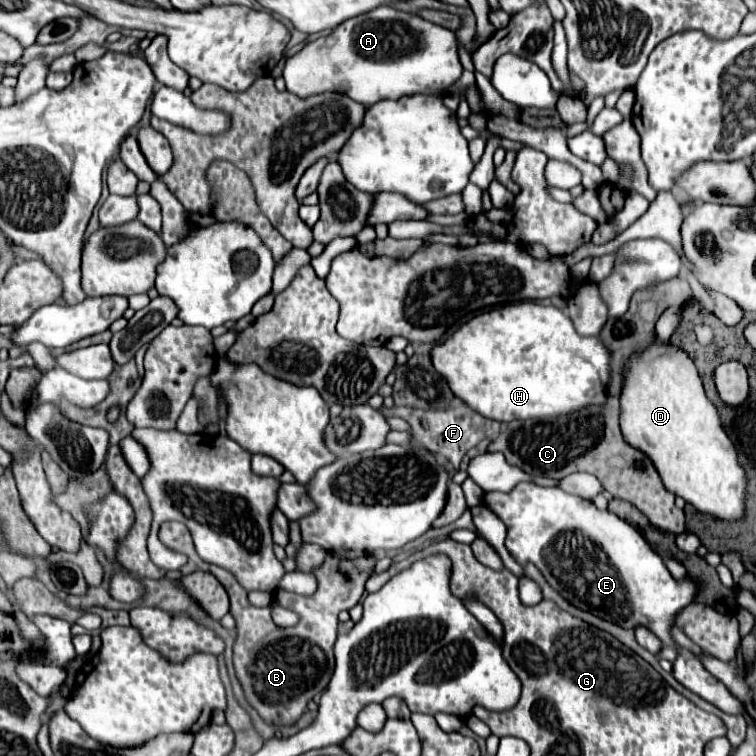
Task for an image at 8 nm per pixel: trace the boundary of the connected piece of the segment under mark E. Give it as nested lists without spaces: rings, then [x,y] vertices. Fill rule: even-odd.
[[[518,483],[510,493],[498,493],[498,491],[486,493],[486,495],[484,495],[484,503],[504,521],[504,525],[506,525],[506,529],[508,529],[506,549],[508,549],[520,563],[532,561],[532,563],[544,573],[544,577],[548,579],[548,583],[550,583],[552,587],[560,589],[560,593],[564,593],[564,597],[566,597],[572,605],[576,605],[576,607],[580,607],[580,609],[586,609],[586,611],[592,611],[594,615],[598,615],[598,617],[602,617],[602,619],[608,619],[608,621],[612,621],[612,623],[616,623],[616,625],[622,625],[624,629],[634,629],[634,627],[638,627],[638,625],[644,625],[644,627],[648,627],[656,637],[670,637],[670,629],[672,629],[672,619],[674,619],[674,615],[676,615],[682,607],[686,607],[688,603],[692,603],[692,601],[696,599],[698,583],[696,583],[692,577],[674,579],[674,577],[670,575],[670,571],[666,569],[662,557],[650,547],[650,543],[640,535],[640,531],[638,531],[634,525],[630,525],[628,521],[616,517],[616,515],[610,513],[610,511],[600,511],[600,509],[596,509],[594,503],[588,501],[588,499],[582,499],[582,497],[578,497],[578,495],[564,493],[564,491],[558,489],[558,487],[538,487],[538,485],[534,485],[534,483]]]

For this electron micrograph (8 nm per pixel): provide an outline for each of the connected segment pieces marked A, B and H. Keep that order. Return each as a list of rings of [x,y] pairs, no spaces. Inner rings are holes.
[[[382,5],[378,9],[372,9],[364,15],[340,23],[330,35],[318,37],[312,43],[304,45],[302,51],[298,51],[294,57],[286,61],[282,77],[286,79],[288,91],[298,97],[310,97],[320,93],[344,93],[352,97],[356,103],[370,107],[380,99],[398,99],[414,93],[446,95],[448,87],[452,87],[454,81],[458,81],[462,71],[464,69],[458,57],[458,39],[454,31],[430,23],[420,15]]]
[[[170,521],[162,523],[158,531],[158,539],[176,551],[186,551],[188,563],[180,569],[180,573],[192,573],[192,569],[210,571],[228,591],[230,597],[230,615],[236,621],[236,641],[232,647],[232,661],[236,669],[236,677],[244,689],[246,701],[250,707],[258,711],[258,715],[264,719],[264,723],[272,723],[276,727],[280,725],[294,725],[300,715],[306,711],[308,701],[322,693],[332,677],[334,671],[334,641],[336,641],[336,629],[338,629],[338,613],[344,609],[352,609],[362,593],[364,583],[372,573],[372,567],[376,565],[374,557],[360,557],[352,559],[352,567],[348,563],[342,563],[338,557],[326,555],[326,561],[322,567],[316,569],[318,579],[318,591],[312,597],[300,597],[296,593],[278,589],[272,595],[270,605],[266,607],[254,607],[246,591],[238,585],[238,581],[222,567],[210,565],[202,561],[192,547],[192,537],[184,523]],[[276,605],[282,605],[294,613],[300,615],[300,621],[294,627],[278,627],[272,621],[272,609]]]
[[[534,301],[504,305],[488,313],[476,315],[462,323],[446,341],[430,349],[434,369],[446,379],[448,387],[470,409],[496,421],[542,419],[572,413],[590,403],[604,403],[606,381],[610,375],[610,353],[598,337],[582,337],[576,333],[568,315],[558,307],[544,307]]]

